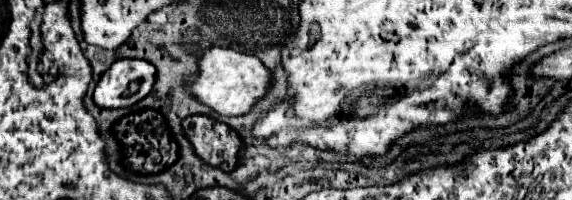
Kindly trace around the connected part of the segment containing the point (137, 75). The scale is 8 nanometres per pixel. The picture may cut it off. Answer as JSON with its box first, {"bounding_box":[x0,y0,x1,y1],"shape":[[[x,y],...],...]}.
{"bounding_box":[94,60,156,108],"shape":[[[116,60],[100,78],[94,102],[100,108],[130,108],[150,94],[156,68],[148,60]]]}

